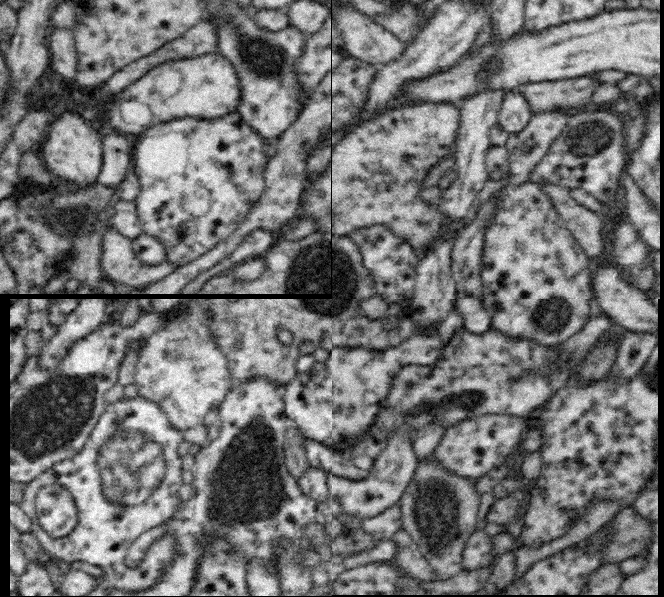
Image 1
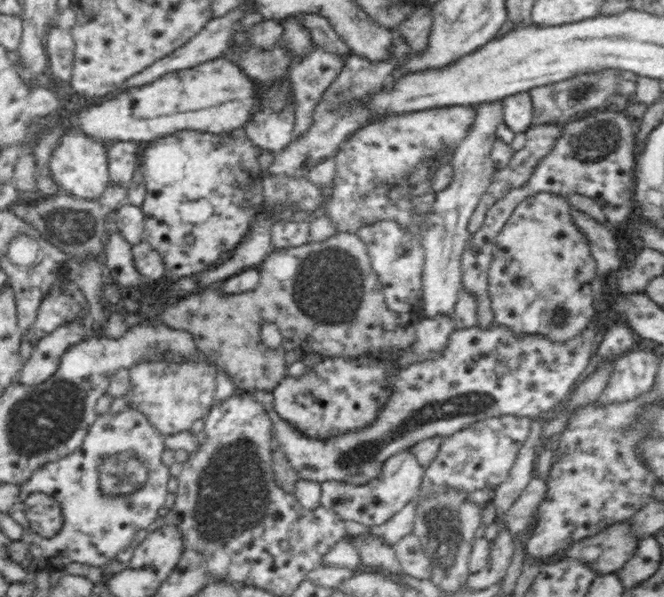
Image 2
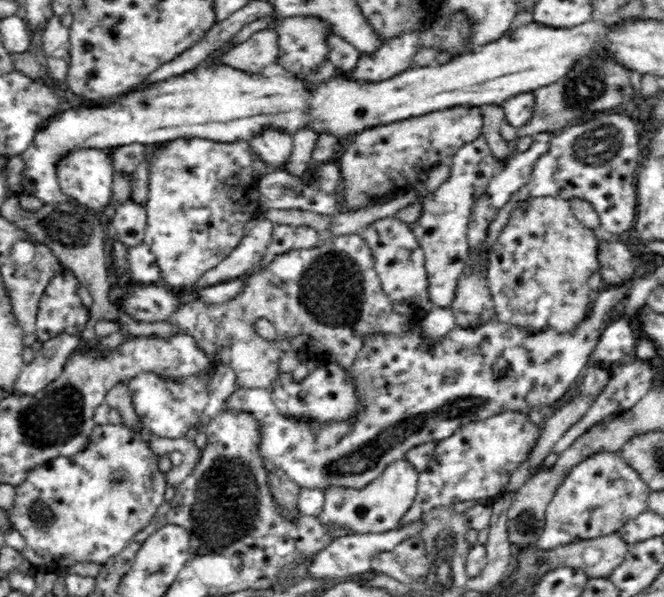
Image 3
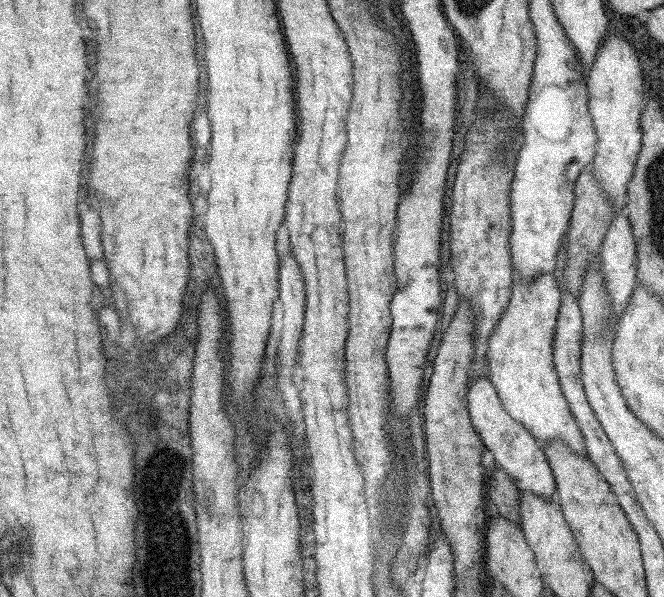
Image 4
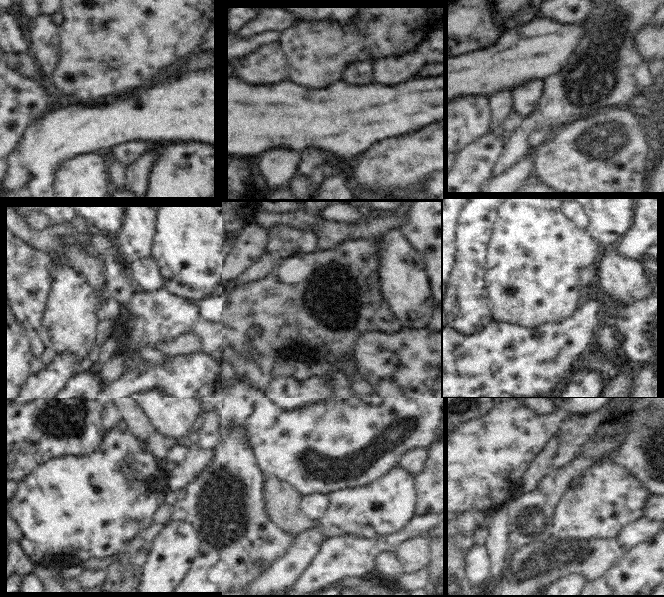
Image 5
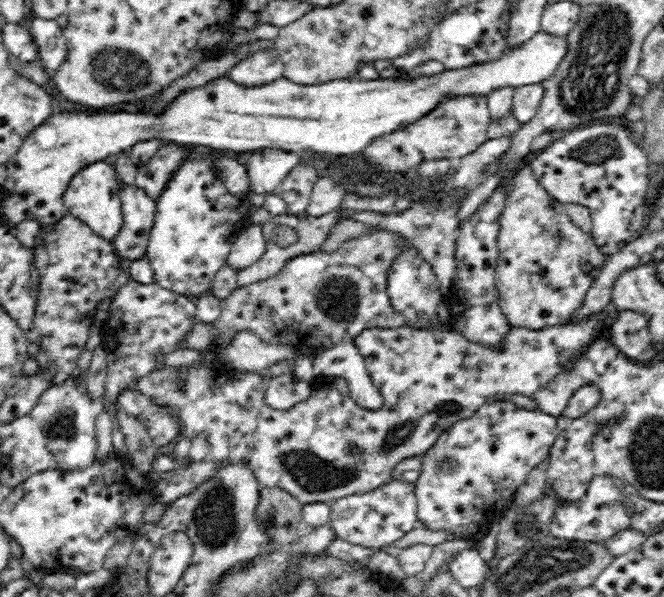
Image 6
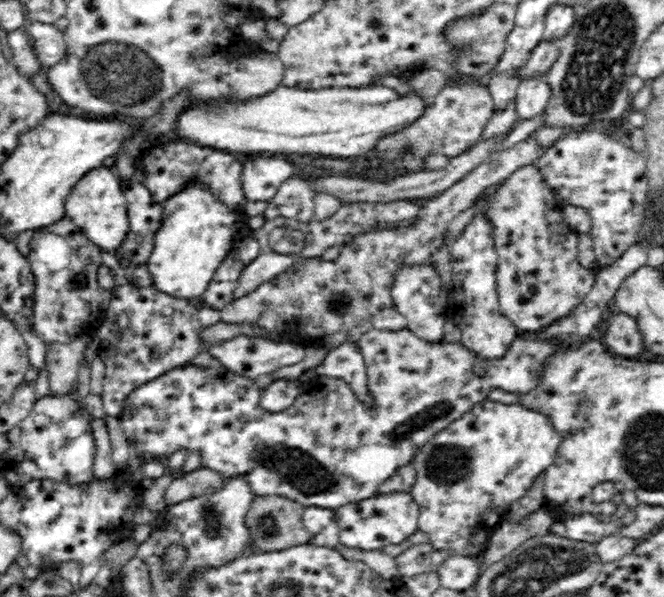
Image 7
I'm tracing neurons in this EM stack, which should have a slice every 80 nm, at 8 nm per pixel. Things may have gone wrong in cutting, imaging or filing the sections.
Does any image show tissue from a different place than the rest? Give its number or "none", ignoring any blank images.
4

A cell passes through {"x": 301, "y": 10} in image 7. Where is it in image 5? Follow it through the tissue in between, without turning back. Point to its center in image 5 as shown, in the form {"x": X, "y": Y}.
{"x": 273, "y": 18}

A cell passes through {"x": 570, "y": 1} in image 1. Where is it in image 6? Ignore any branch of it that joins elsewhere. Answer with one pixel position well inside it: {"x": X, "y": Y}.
{"x": 559, "y": 19}

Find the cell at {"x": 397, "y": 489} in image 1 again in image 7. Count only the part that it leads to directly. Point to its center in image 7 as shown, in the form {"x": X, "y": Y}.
{"x": 388, "y": 520}

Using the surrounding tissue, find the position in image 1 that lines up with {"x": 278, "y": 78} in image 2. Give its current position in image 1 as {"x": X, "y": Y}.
{"x": 276, "y": 73}

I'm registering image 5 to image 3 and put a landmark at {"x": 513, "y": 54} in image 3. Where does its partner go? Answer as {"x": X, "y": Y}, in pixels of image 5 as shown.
{"x": 518, "y": 46}

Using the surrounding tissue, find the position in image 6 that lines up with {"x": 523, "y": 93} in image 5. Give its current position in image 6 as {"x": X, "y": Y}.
{"x": 518, "y": 101}

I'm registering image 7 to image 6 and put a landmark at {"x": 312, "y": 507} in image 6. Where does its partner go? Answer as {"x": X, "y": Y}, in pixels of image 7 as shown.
{"x": 312, "y": 507}

